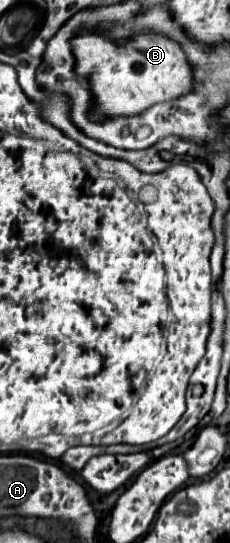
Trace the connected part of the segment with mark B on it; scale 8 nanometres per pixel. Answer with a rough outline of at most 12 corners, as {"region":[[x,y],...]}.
{"region":[[161,33],[71,39],[91,121],[141,115],[192,90],[183,47]]}

